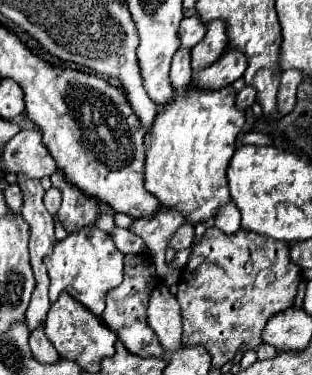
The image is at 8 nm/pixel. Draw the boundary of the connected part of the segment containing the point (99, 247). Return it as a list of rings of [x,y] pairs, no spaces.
[[[83,228],[75,234],[67,234],[53,246],[53,252],[45,258],[45,266],[51,278],[49,300],[55,302],[61,292],[67,292],[95,316],[103,314],[107,292],[123,280],[123,254],[115,248],[111,236],[99,228]]]

